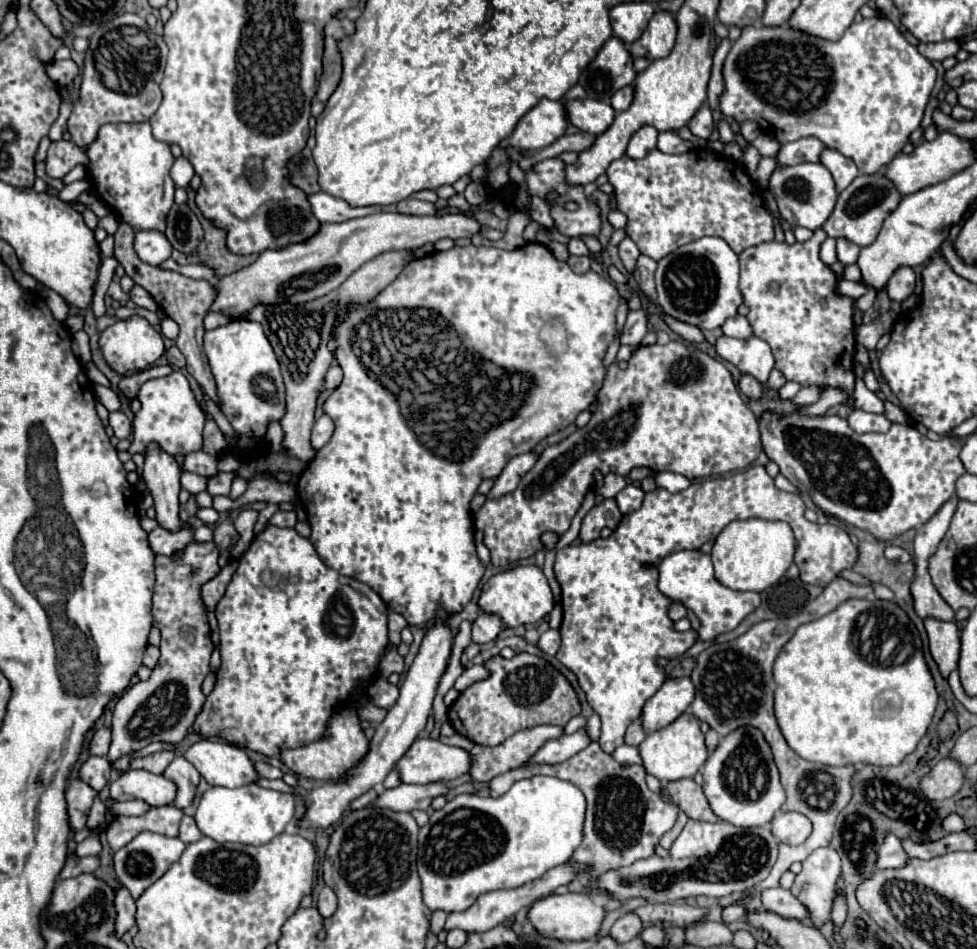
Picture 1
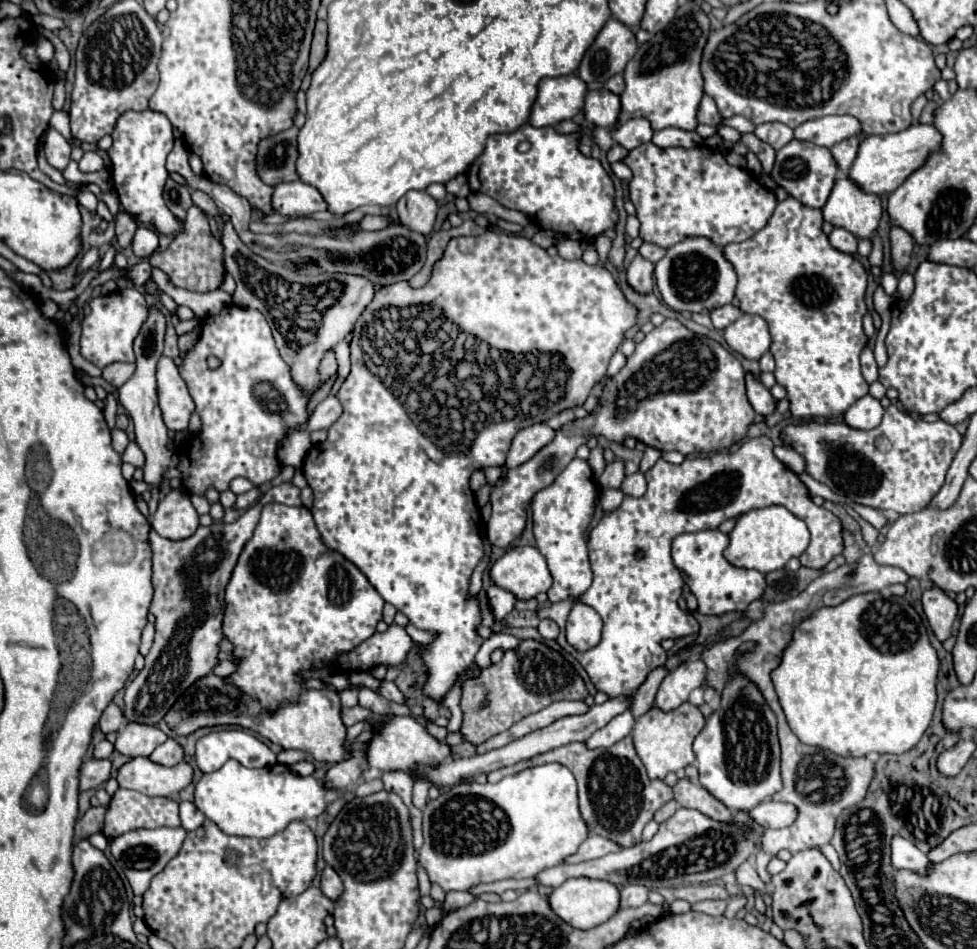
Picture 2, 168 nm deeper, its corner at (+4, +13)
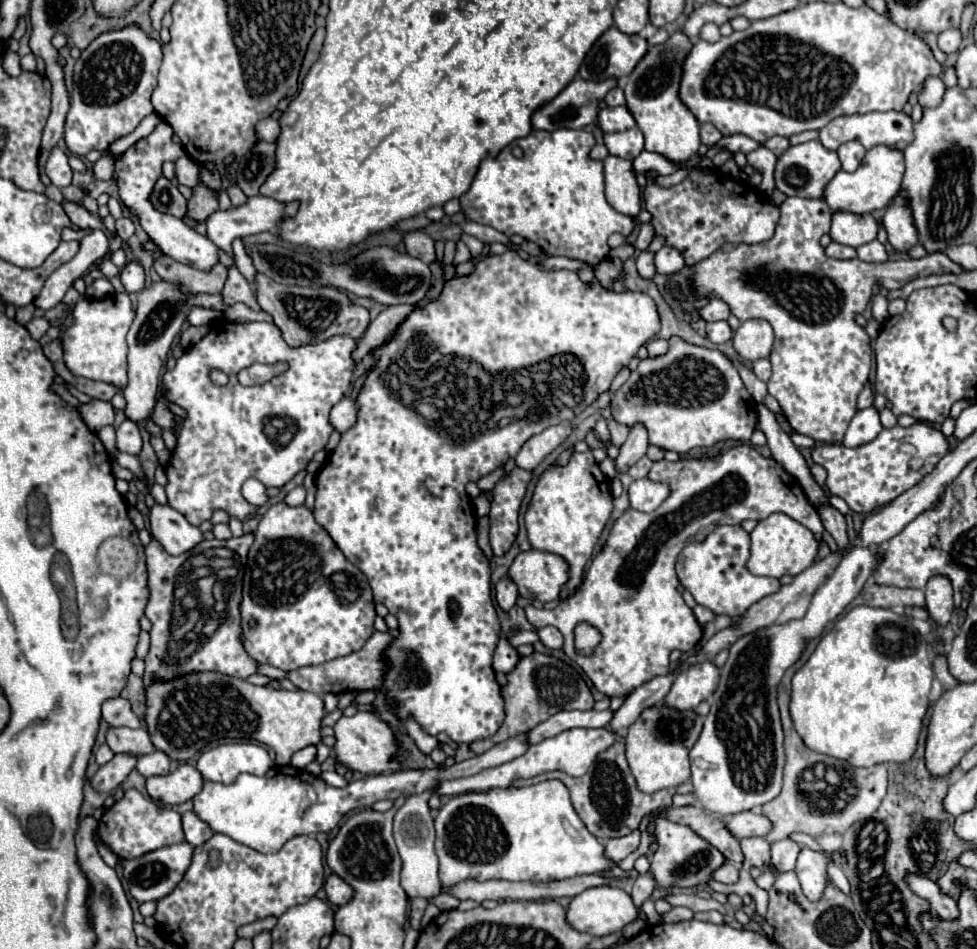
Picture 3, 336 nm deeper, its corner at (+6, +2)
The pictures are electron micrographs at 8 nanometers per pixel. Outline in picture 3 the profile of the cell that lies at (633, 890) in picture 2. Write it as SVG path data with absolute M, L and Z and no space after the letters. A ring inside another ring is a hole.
M640 874L640 876L636 878L630 896L632 896L632 900L634 900L634 904L636 904L638 910L642 908L644 900L648 900L648 898L652 896L652 892L654 892L654 888L656 888L654 884L656 884L656 882L654 882L652 876L648 876L648 874Z

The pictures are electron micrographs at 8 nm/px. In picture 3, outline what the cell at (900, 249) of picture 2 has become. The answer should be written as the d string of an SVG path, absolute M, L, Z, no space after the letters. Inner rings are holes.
M896 196L892 206L886 210L882 224L888 232L888 242L896 252L910 252L918 244L918 232L912 222L912 212L900 196Z

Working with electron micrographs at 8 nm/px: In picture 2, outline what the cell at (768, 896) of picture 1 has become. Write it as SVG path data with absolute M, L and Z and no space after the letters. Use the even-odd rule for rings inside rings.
M744 861L744 863L736 869L736 881L738 881L740 885L752 887L752 889L756 889L756 891L760 891L760 893L768 893L768 887L760 881L760 877L758 877L758 873L756 873L756 869L754 869L754 865L752 865L750 861Z

